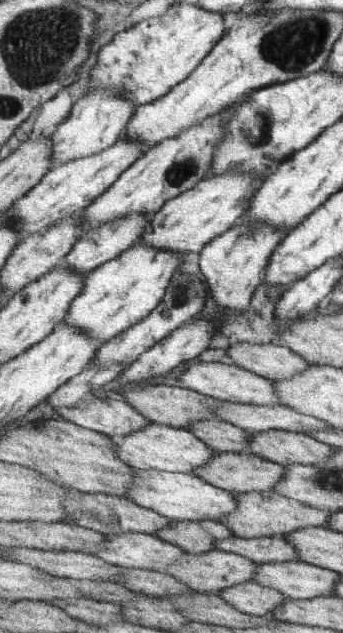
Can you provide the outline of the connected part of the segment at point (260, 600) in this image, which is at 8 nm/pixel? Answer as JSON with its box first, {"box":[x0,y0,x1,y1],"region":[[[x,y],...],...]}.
{"box":[218,581,290,616],"region":[[[254,581],[220,589],[218,594],[239,611],[257,616],[272,614],[287,598],[290,598],[281,591]]]}

